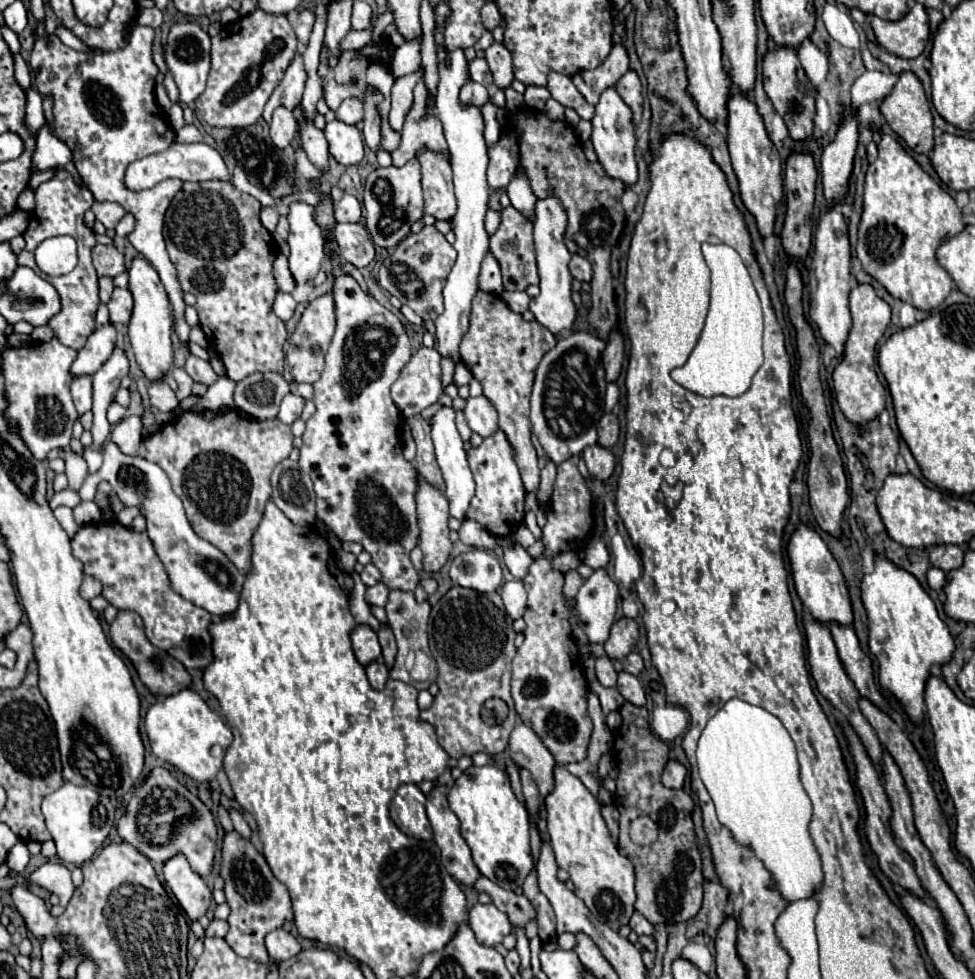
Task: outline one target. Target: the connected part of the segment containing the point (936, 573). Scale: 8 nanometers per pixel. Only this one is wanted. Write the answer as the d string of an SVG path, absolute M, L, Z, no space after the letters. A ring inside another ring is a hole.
M931 567L931 569L927 571L927 583L929 583L931 589L941 591L943 585L945 585L945 573L943 573L941 569L937 569L937 567Z

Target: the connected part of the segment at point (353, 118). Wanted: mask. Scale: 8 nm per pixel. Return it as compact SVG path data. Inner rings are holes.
M357 97L345 99L345 101L339 105L339 109L335 111L335 115L337 115L339 121L343 121L343 123L347 123L347 125L357 125L359 121L363 121L363 115L365 115L363 103L361 103Z

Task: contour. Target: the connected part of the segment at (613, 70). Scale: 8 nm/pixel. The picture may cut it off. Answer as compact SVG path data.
M613 45L609 57L593 71L579 71L575 73L573 85L577 87L577 91L589 101L589 103L597 103L599 95L607 89L607 87L615 87L615 83L629 71L629 57L625 53L623 45Z

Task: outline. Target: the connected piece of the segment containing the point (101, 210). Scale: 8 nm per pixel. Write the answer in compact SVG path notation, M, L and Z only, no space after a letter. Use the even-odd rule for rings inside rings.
M95 203L95 205L91 207L91 211L95 213L95 217L97 217L107 229L114 229L126 214L126 211L122 207L119 207L117 203Z

